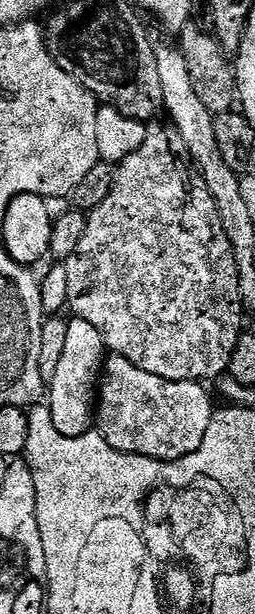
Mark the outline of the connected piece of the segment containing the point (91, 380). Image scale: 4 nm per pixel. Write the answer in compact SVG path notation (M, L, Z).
M72 318L69 334L65 337L65 350L61 362L57 364L57 373L49 381L49 406L57 433L72 439L92 430L97 419L97 388L104 362L105 348L101 333L86 320Z

